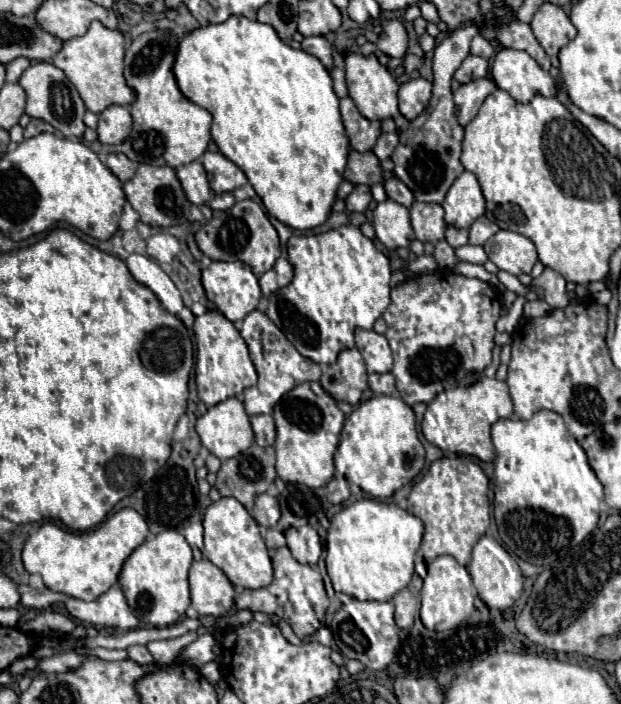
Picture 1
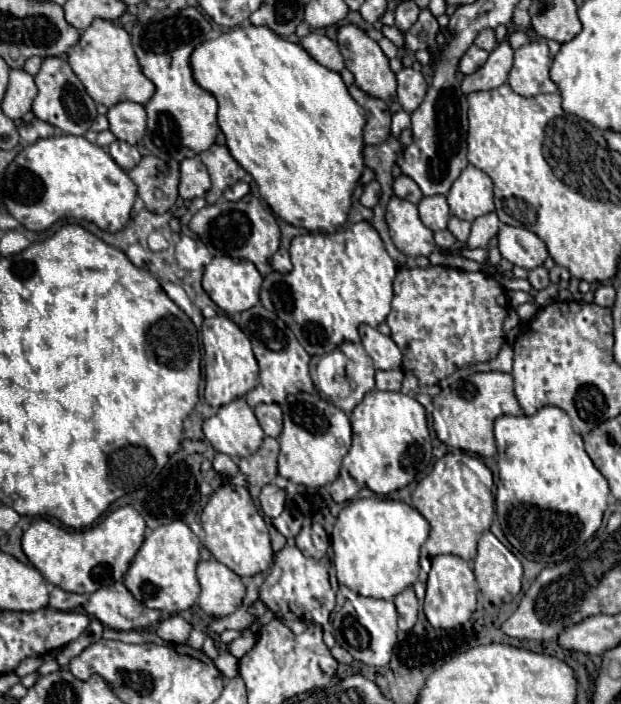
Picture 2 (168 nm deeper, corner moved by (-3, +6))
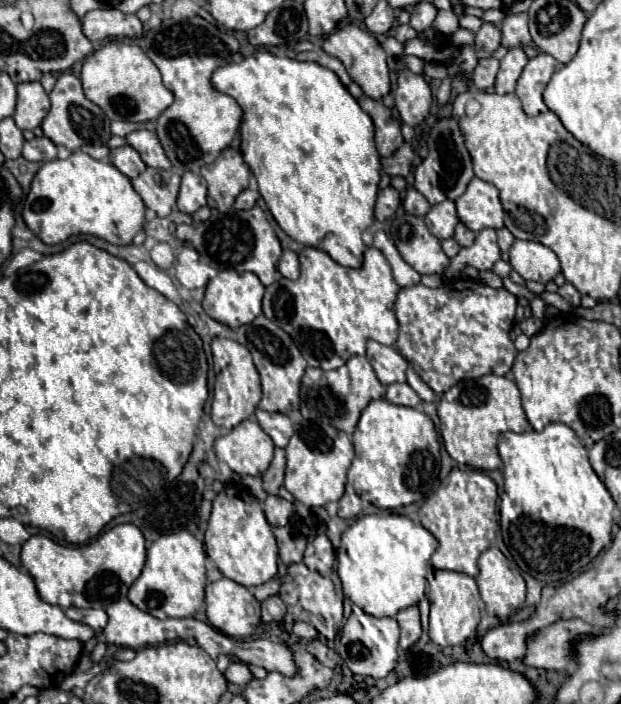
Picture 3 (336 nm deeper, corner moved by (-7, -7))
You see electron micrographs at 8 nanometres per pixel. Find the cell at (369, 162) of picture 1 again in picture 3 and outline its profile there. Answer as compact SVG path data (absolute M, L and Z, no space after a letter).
M404 143L393 155L393 159L381 159L381 171L389 177L405 177L411 171L411 161L415 158L415 151L410 143Z

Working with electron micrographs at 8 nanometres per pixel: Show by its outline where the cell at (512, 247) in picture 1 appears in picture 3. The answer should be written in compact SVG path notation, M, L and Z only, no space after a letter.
M515 241L509 249L509 263L525 281L549 283L561 271L557 255L535 241Z

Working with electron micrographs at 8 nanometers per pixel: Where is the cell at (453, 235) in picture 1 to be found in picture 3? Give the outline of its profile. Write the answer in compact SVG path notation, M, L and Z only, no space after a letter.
M459 223L459 225L457 225L457 229L455 229L453 239L455 239L461 247L469 247L469 245L473 243L473 239L475 239L475 233L473 233L473 231L469 231L463 223Z

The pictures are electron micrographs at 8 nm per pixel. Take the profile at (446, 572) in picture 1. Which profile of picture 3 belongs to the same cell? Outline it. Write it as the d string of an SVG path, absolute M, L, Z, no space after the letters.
M435 571L433 581L429 584L427 597L430 602L428 636L433 643L459 645L471 635L479 625L479 591L473 577L457 571Z

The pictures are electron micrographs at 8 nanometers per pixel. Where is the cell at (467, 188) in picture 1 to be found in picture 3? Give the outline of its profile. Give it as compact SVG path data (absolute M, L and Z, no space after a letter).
M473 177L467 185L467 191L455 201L455 205L459 221L475 233L487 227L503 227L503 207L499 201L499 191L491 183Z

